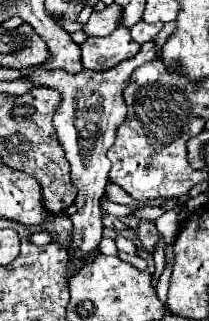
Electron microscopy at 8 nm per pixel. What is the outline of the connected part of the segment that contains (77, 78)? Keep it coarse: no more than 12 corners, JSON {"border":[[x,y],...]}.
{"border":[[154,43],[108,71],[34,69],[62,97],[54,127],[78,189],[70,277],[102,239],[106,151],[124,87]]}

